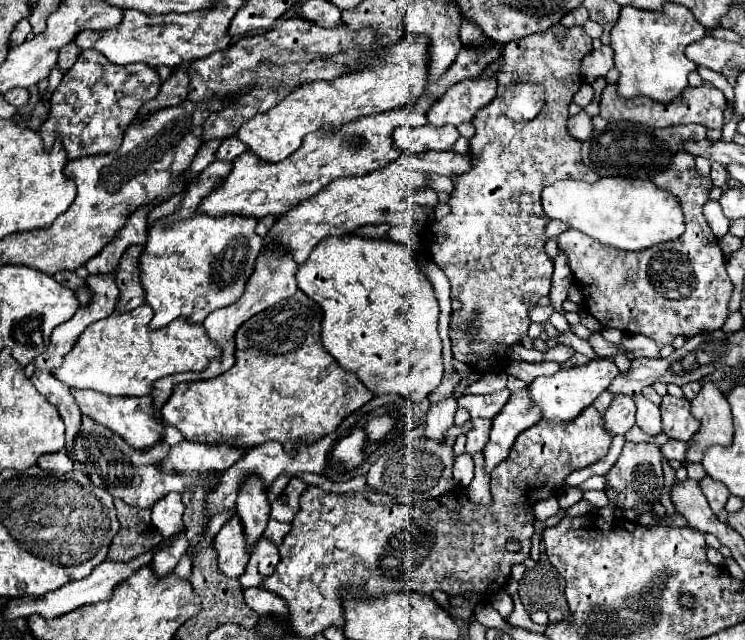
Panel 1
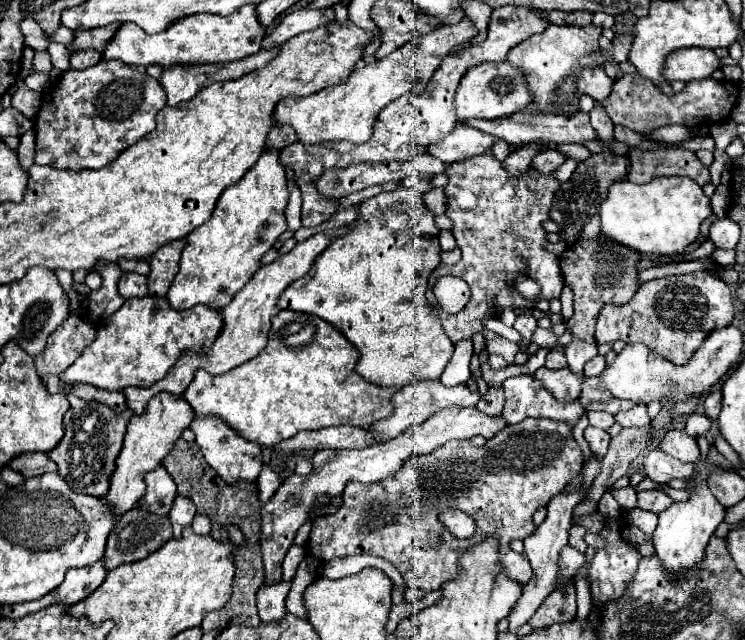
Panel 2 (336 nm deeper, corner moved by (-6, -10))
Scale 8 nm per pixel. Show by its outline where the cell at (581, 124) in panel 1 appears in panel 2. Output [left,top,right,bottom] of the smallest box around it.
[532,150,566,174]

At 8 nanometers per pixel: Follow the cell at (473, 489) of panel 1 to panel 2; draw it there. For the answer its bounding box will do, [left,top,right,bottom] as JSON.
[262,406,506,584]

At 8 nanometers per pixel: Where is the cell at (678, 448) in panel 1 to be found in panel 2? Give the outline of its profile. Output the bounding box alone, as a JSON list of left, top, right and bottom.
[644,450,694,486]

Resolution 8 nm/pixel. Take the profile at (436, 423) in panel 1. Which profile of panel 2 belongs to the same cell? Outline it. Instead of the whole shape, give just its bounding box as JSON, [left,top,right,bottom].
[440,340,472,386]

